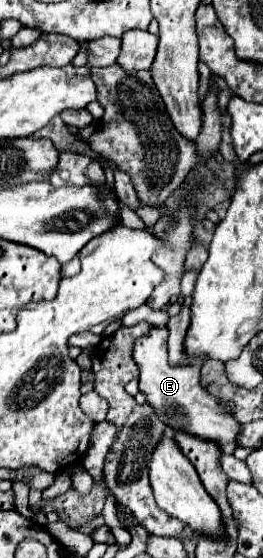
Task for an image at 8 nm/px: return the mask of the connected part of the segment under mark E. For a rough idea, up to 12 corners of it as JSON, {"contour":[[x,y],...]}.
{"contour":[[167,327],[133,345],[139,391],[175,431],[237,449],[241,423],[199,383],[169,365]]}

